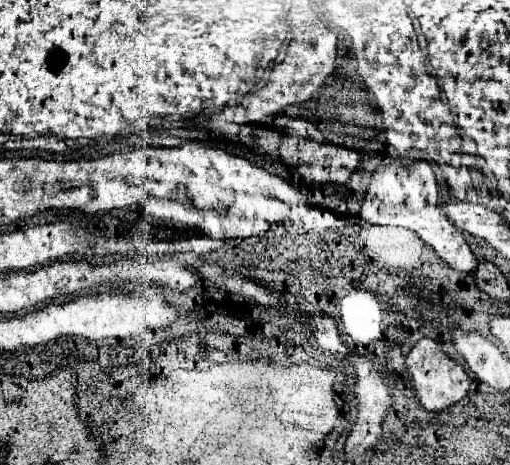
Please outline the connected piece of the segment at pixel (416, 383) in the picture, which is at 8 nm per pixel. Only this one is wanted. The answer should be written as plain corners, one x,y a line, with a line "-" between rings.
429,337
419,339
419,343
407,355
407,369
413,377
413,391
421,399
421,405
427,411
433,411
433,413
443,411
445,407
461,401
469,393
469,375
457,361
453,361
443,351
443,345
435,339
429,339

